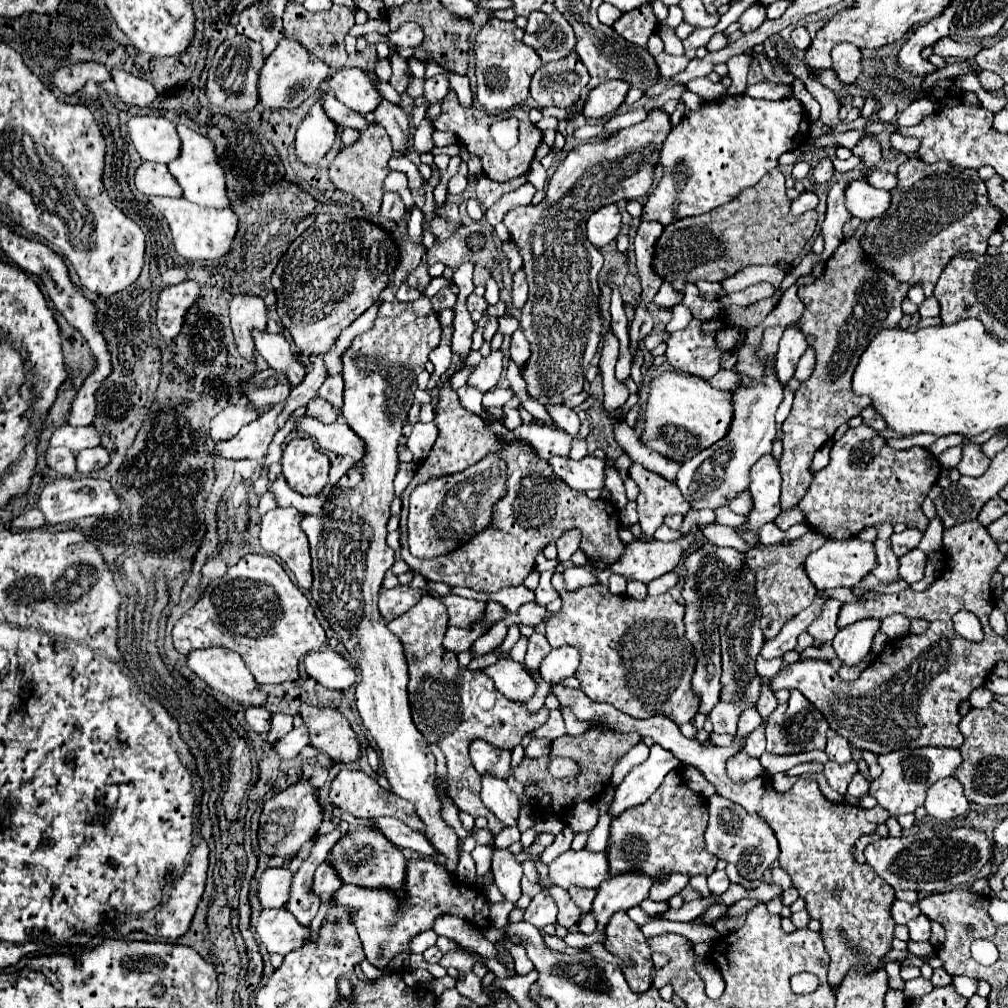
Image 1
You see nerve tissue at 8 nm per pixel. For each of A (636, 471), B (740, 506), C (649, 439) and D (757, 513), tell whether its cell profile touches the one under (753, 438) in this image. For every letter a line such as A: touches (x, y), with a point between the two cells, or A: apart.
A: touches (683, 495)
B: touches (735, 496)
C: touches (722, 437)
D: touches (753, 465)

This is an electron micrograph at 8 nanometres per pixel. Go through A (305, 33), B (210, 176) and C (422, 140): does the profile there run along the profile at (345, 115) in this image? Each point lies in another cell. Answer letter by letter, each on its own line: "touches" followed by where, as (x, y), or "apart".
A: apart
B: apart
C: apart

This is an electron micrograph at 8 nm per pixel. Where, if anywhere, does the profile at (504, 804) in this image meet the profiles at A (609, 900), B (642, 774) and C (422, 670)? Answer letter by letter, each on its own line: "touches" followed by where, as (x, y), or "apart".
A: apart
B: apart
C: touches (485, 805)

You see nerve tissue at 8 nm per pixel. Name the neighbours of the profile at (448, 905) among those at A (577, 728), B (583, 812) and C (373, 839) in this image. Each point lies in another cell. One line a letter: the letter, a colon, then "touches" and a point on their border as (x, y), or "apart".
A: apart
B: apart
C: touches (388, 889)

